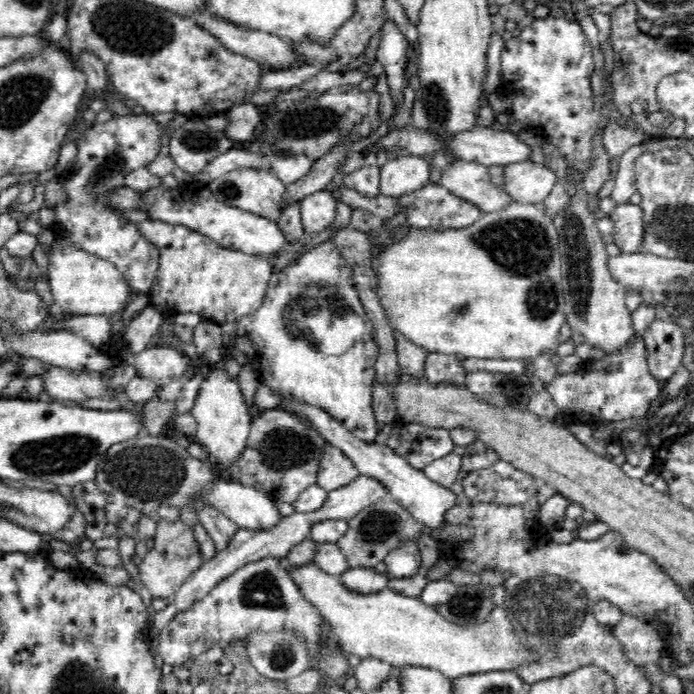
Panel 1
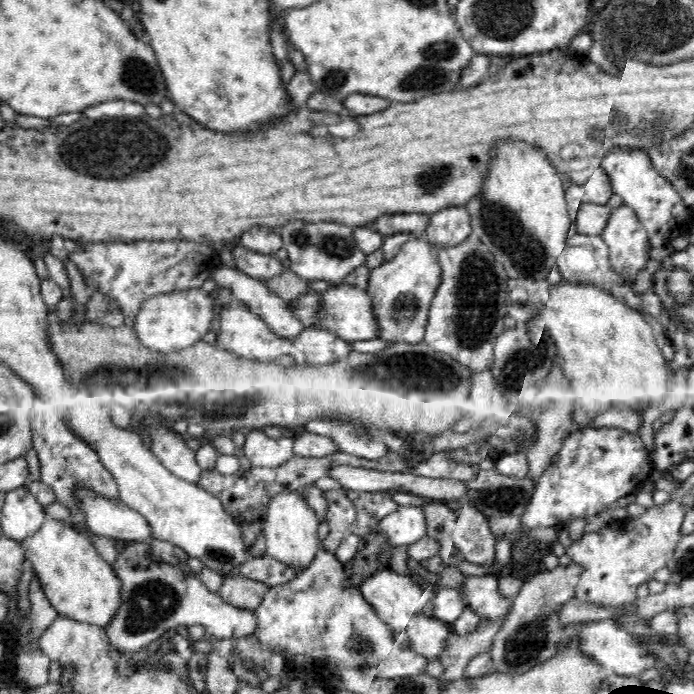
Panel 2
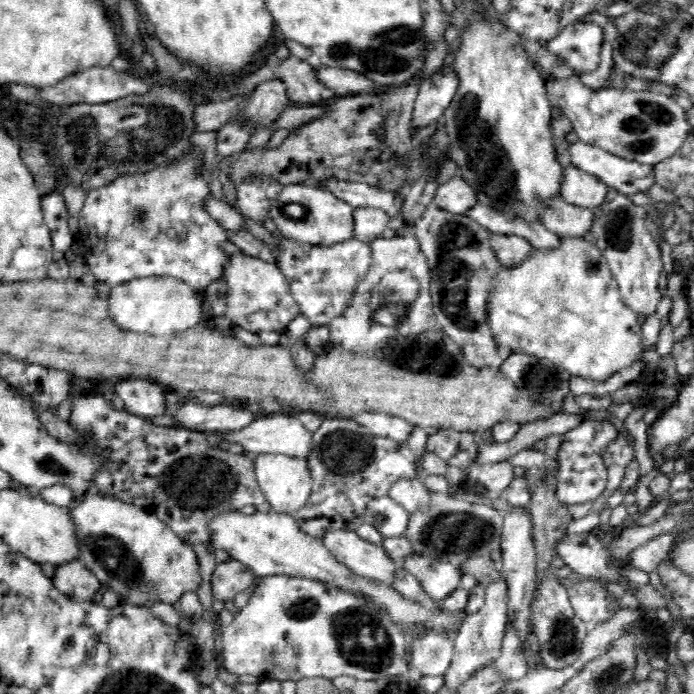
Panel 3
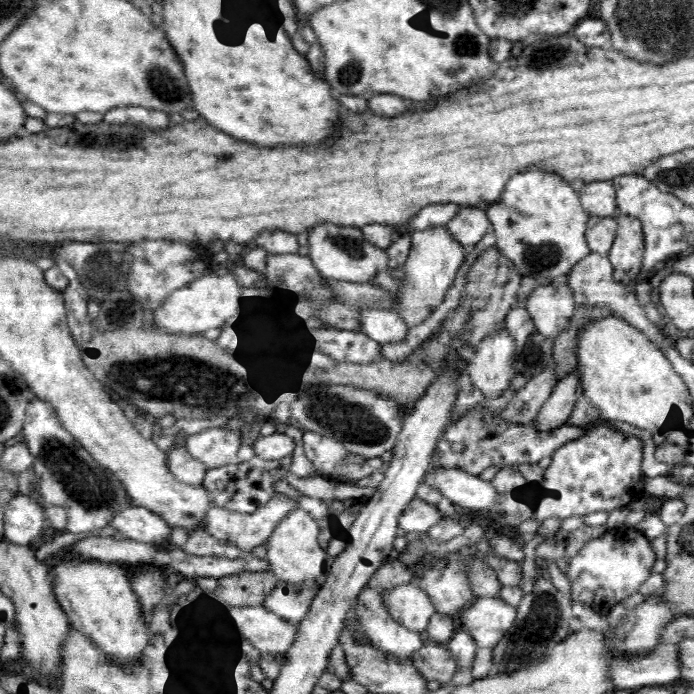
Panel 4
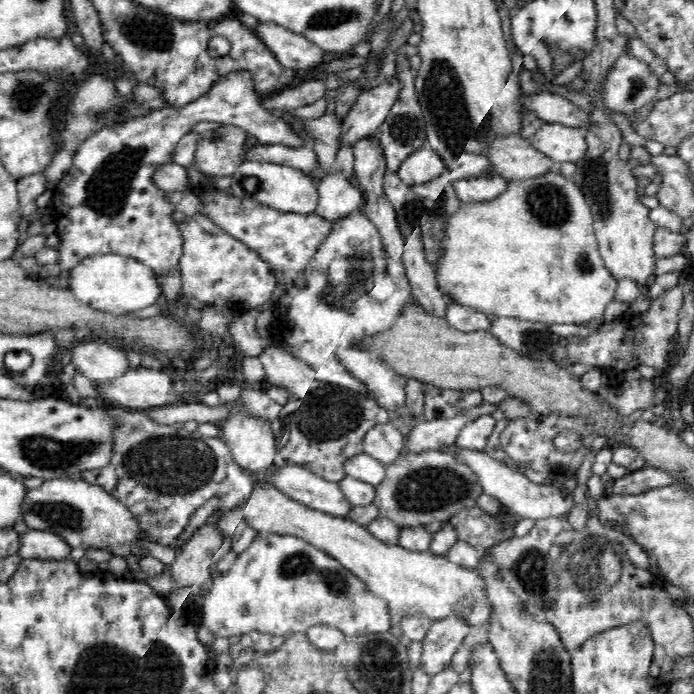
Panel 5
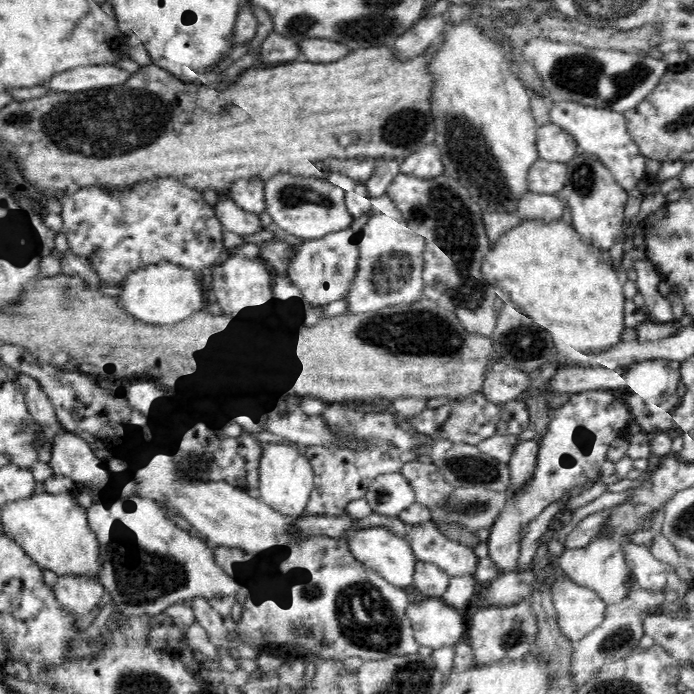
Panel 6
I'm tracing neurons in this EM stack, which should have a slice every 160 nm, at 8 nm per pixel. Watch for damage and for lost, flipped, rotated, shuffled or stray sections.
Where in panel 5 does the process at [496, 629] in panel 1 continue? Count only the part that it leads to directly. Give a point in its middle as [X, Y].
[413, 583]

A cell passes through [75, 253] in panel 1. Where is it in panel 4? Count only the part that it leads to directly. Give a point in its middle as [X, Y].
[209, 302]

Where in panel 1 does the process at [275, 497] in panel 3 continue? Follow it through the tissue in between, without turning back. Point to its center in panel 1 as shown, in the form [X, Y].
[224, 423]

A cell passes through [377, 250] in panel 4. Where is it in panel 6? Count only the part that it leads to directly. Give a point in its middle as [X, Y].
[309, 208]

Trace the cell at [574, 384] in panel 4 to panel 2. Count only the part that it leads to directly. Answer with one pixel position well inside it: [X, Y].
[553, 424]

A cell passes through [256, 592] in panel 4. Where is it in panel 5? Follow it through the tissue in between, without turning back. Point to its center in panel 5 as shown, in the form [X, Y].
[201, 557]

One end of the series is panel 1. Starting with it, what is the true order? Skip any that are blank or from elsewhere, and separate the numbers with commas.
1, 5, 3, 6, 2, 4

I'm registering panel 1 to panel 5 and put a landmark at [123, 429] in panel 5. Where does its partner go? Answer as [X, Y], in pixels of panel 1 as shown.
[99, 437]

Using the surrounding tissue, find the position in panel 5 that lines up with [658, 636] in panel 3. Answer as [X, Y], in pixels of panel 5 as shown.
[644, 595]

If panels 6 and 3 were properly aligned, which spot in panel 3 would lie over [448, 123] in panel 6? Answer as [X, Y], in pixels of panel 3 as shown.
[484, 166]

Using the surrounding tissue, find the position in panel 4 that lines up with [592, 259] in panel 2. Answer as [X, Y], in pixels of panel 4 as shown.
[594, 269]

